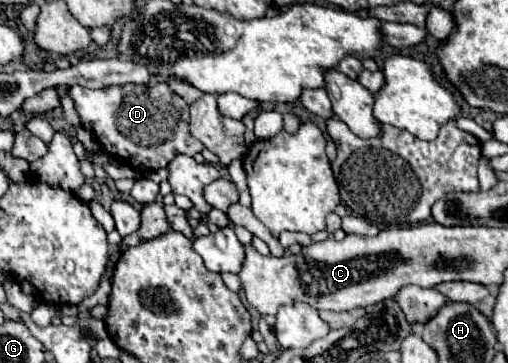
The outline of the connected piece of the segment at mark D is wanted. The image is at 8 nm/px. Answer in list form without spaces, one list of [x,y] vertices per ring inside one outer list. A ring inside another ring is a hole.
[[[151,80],[147,84],[109,86],[87,90],[71,86],[69,96],[81,116],[81,124],[97,136],[97,142],[107,154],[135,170],[157,170],[167,166],[175,156],[195,156],[205,146],[189,132],[189,104],[177,96],[167,82]]]

